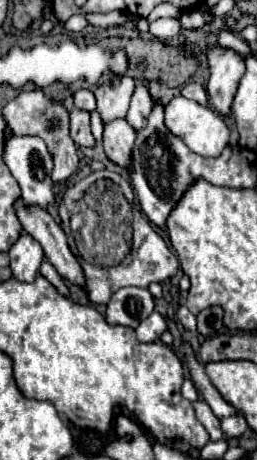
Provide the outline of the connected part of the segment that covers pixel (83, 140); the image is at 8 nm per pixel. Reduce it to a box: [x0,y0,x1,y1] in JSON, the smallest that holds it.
[70,107,96,147]

